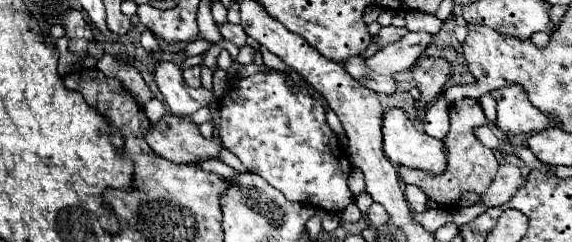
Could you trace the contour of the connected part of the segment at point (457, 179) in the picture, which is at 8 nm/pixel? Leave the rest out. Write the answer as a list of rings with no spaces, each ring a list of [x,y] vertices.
[[[463,99],[463,101],[453,103],[453,105],[459,105],[459,111],[451,109],[451,113],[449,113],[451,127],[449,127],[449,133],[443,139],[445,153],[447,153],[447,169],[443,173],[439,173],[439,175],[425,173],[421,169],[399,171],[399,175],[401,175],[401,179],[405,183],[421,187],[421,191],[443,209],[455,209],[457,201],[469,191],[473,191],[477,195],[483,195],[489,189],[489,185],[491,185],[491,181],[493,181],[493,177],[495,177],[495,173],[499,169],[499,161],[495,157],[495,151],[485,147],[475,137],[475,129],[489,123],[483,109],[481,109],[481,105],[479,105],[479,101],[477,99]]]

